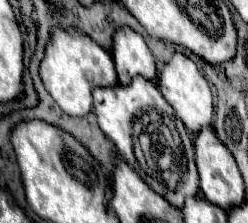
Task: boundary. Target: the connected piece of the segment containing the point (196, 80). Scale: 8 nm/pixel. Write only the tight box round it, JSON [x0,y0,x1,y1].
[156,51,214,133]

